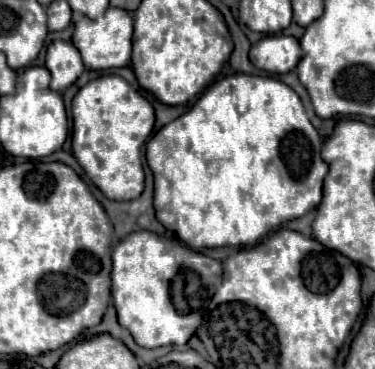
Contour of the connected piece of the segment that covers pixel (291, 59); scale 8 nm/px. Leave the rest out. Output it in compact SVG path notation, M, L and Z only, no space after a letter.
M266 35L250 49L250 61L258 69L268 73L288 73L302 57L302 47L296 37L290 35Z

